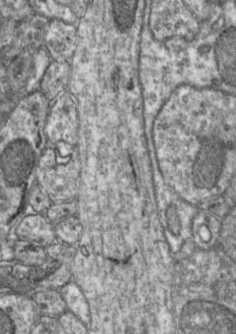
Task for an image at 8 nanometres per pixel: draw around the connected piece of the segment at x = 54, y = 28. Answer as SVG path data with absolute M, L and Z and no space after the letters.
M50 19L44 35L44 47L52 61L70 61L77 44L75 24Z

